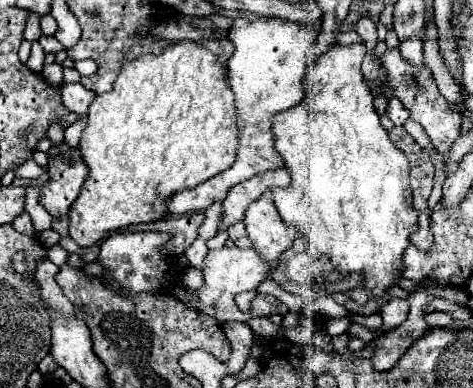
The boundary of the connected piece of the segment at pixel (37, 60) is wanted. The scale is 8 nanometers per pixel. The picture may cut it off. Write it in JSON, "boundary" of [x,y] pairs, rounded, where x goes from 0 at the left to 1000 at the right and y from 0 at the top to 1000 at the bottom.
{"boundary":[[[74,106],[70,121],[66,121],[66,147],[61,147],[57,168],[61,168],[74,188],[87,188],[91,157],[95,157],[95,131],[91,131],[91,121],[82,116],[82,106]]]}

